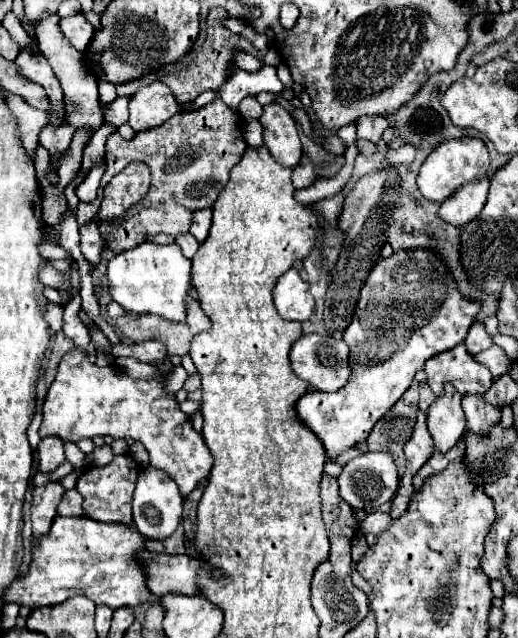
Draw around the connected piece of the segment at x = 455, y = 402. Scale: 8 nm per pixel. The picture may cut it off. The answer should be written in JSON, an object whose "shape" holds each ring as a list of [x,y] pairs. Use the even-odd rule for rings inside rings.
{"shape":[[[444,387],[446,393],[438,397],[428,409],[428,431],[438,451],[450,451],[462,433],[466,431],[466,415],[462,411],[462,395],[452,387]]]}

